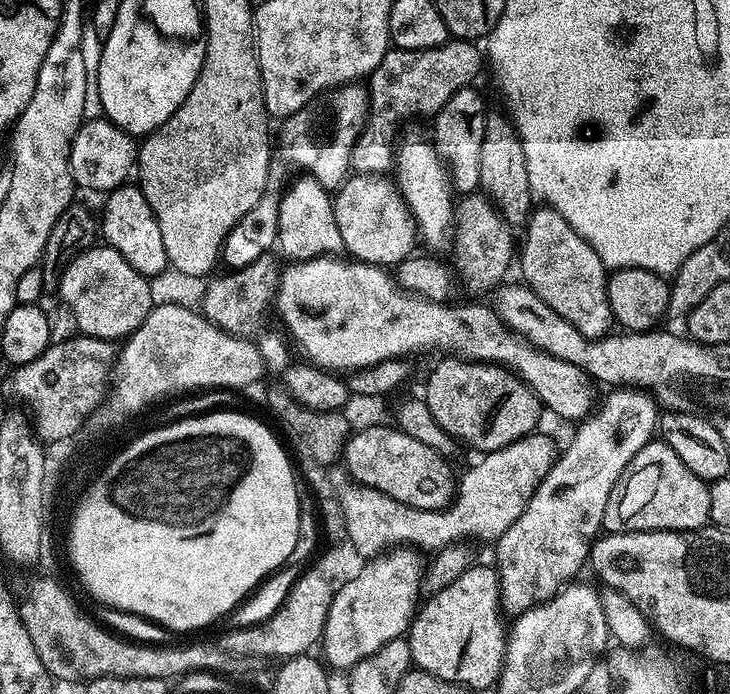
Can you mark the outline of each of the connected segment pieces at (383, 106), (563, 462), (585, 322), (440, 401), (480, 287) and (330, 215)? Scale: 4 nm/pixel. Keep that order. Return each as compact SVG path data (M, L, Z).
M449 38L442 46L434 46L430 50L402 50L395 46L389 47L388 51L385 52L384 57L382 58L382 62L378 62L378 66L375 70L373 70L372 75L366 84L368 90L368 115L364 128L361 129L360 136L356 139L354 146L352 147L352 153L350 154L349 160L351 171L362 176L374 176L377 174L387 173L394 164L394 143L392 144L392 139L396 136L396 126L399 124L400 120L404 119L410 112L414 112L420 116L428 116L428 118L435 117L436 113L442 110L442 106L446 106L446 102L450 102L450 98L454 93L458 90L469 87L469 85L475 81L472 79L474 79L480 72L480 56L482 60L482 52L481 49L479 52L476 48L479 47L477 47L473 41L458 40L455 38Z
M620 386L604 401L595 405L594 411L575 425L576 433L572 441L564 448L564 453L557 455L552 461L552 468L542 478L538 490L534 490L534 498L526 502L526 510L518 514L518 522L506 530L499 540L495 541L495 567L500 578L500 596L502 604L509 613L519 614L535 604L549 600L560 591L565 584L575 581L580 567L590 560L592 541L601 535L606 514L606 502L610 502L610 494L622 478L626 466L647 444L653 443L658 432L658 404L647 391L636 386Z
M537 207L529 215L524 230L524 245L521 248L519 245L518 248L518 268L520 264L520 272L524 275L523 283L534 294L538 294L538 298L542 298L542 302L546 302L546 306L550 306L554 314L562 314L562 318L566 318L566 322L570 322L570 326L574 326L586 338L598 340L609 335L611 328L608 327L613 327L614 324L608 297L610 272L605 268L602 258L598 258L596 251L572 229L570 222L566 222L566 218L562 218L562 214L558 214L558 210L553 208Z
M459 358L437 360L440 361L433 366L432 373L428 376L428 385L425 386L424 392L422 391L422 399L430 406L434 422L438 422L438 426L447 436L451 436L461 445L469 444L470 447L477 448L477 453L483 454L504 448L535 429L532 427L540 420L542 405L538 397L528 389L528 385L521 383L513 373L495 364L469 362Z
M477 190L461 195L454 204L454 248L456 268L460 276L476 292L491 293L505 279L508 267L514 264L513 225L496 208L493 200Z
M312 176L300 177L280 196L278 210L278 230L276 243L279 251L284 251L289 261L311 260L314 256L336 254L343 249L342 234L338 222L334 222L334 206L329 189L321 186Z

